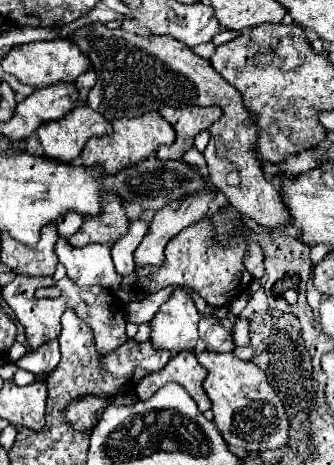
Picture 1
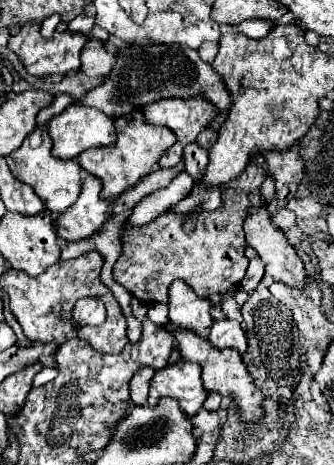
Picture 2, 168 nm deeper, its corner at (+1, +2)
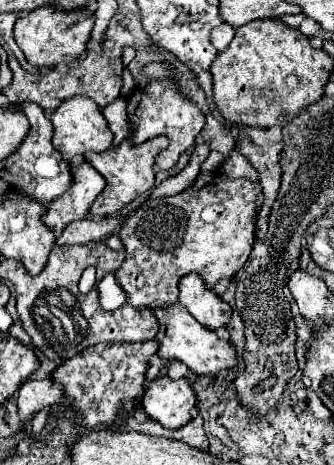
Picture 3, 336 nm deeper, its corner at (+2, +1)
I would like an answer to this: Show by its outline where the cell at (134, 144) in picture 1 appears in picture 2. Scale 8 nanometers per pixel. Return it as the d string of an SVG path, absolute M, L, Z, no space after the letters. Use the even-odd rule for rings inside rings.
M132 112L132 114L120 116L114 122L116 122L116 134L118 134L118 140L116 140L114 146L90 148L90 150L84 150L78 156L80 166L88 174L92 174L92 176L102 180L100 198L104 198L104 200L114 200L122 192L126 192L132 186L136 186L144 176L150 174L152 166L160 160L160 156L176 142L176 136L174 136L172 130L160 128L160 126L156 128L156 126L146 124L140 112Z

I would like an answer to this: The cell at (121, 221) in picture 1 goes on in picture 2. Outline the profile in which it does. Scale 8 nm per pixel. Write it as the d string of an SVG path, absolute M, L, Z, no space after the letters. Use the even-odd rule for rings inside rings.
M86 176L78 200L58 216L56 234L62 240L84 240L96 234L108 218L108 202L100 200L102 182L96 176Z

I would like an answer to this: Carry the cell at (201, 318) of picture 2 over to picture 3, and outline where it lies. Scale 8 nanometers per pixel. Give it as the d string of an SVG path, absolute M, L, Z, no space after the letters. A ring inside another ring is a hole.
M185 275L181 279L179 305L183 305L203 327L211 331L225 327L231 317L231 307L207 289L197 275Z

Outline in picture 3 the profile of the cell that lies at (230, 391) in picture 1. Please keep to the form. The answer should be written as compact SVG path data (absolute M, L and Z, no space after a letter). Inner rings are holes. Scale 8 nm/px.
M179 303L169 305L165 309L155 309L155 317L159 321L159 333L155 339L159 341L159 357L161 359L177 359L183 361L191 373L219 377L223 371L229 371L237 365L237 351L231 341L219 339L215 331L199 325Z

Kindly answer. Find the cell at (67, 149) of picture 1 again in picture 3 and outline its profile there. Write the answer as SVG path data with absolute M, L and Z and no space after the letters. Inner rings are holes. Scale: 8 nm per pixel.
M73 97L73 99L63 101L53 111L51 123L53 123L53 129L55 129L53 145L63 155L65 161L69 161L75 155L83 155L87 151L95 151L95 153L107 151L113 145L113 133L109 129L109 125L107 125L105 117L101 115L99 105L89 97Z

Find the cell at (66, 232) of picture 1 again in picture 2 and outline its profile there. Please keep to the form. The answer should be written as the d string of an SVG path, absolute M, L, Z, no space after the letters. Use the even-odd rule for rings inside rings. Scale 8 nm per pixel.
M38 128L34 142L24 142L14 154L10 154L6 158L6 162L8 162L10 172L18 180L22 180L34 188L34 192L40 196L40 200L44 202L44 206L50 212L62 214L62 210L68 210L74 204L74 198L78 198L78 190L82 184L80 174L78 174L78 162L76 160L62 162L58 158L52 158L52 154L50 154L52 140L50 140L50 136L42 136L42 134L44 134L44 128Z

